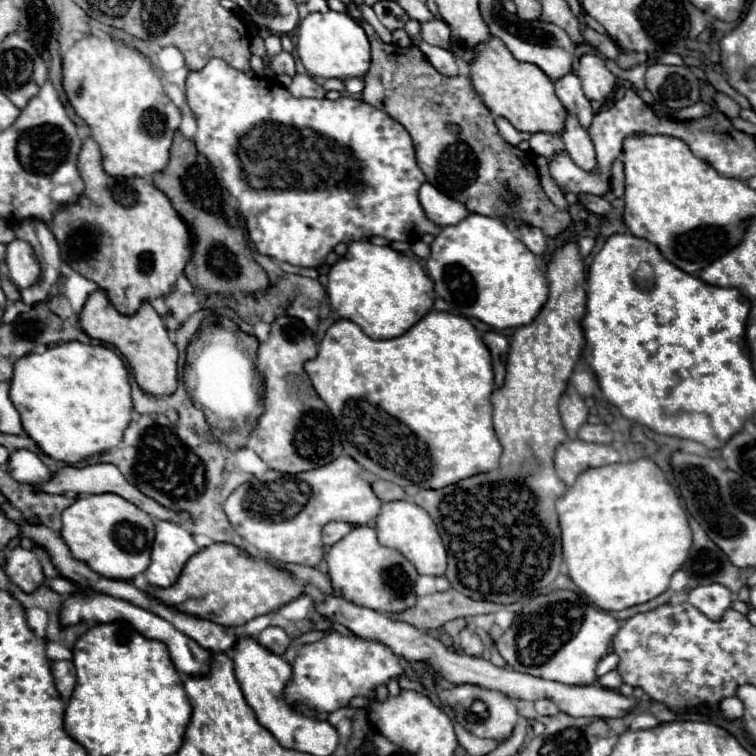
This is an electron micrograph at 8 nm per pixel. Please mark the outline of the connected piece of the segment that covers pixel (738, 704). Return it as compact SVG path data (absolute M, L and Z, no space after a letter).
M726 697L722 701L722 717L728 717L728 719L740 719L744 713L744 705L738 697Z

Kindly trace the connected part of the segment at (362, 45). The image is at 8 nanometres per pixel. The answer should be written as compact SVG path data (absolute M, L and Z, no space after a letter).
M310 13L298 25L298 57L302 59L306 71L314 77L330 79L338 77L342 81L352 77L364 77L370 67L370 43L364 29L346 13Z

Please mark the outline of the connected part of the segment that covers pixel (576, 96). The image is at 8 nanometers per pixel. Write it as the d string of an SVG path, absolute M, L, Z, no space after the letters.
M566 73L564 77L556 79L554 87L556 87L556 95L564 103L564 107L572 109L572 113L576 113L576 117L580 117L580 123L588 129L588 125L592 123L592 117L594 117L594 109L582 91L580 79L574 73Z

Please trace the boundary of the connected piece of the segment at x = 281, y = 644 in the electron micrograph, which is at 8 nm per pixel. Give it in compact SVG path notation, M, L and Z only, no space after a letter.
M266 627L260 635L258 635L258 643L262 647L266 647L268 651L276 653L276 655L284 655L288 645L290 645L290 637L284 633L284 629L280 627Z

